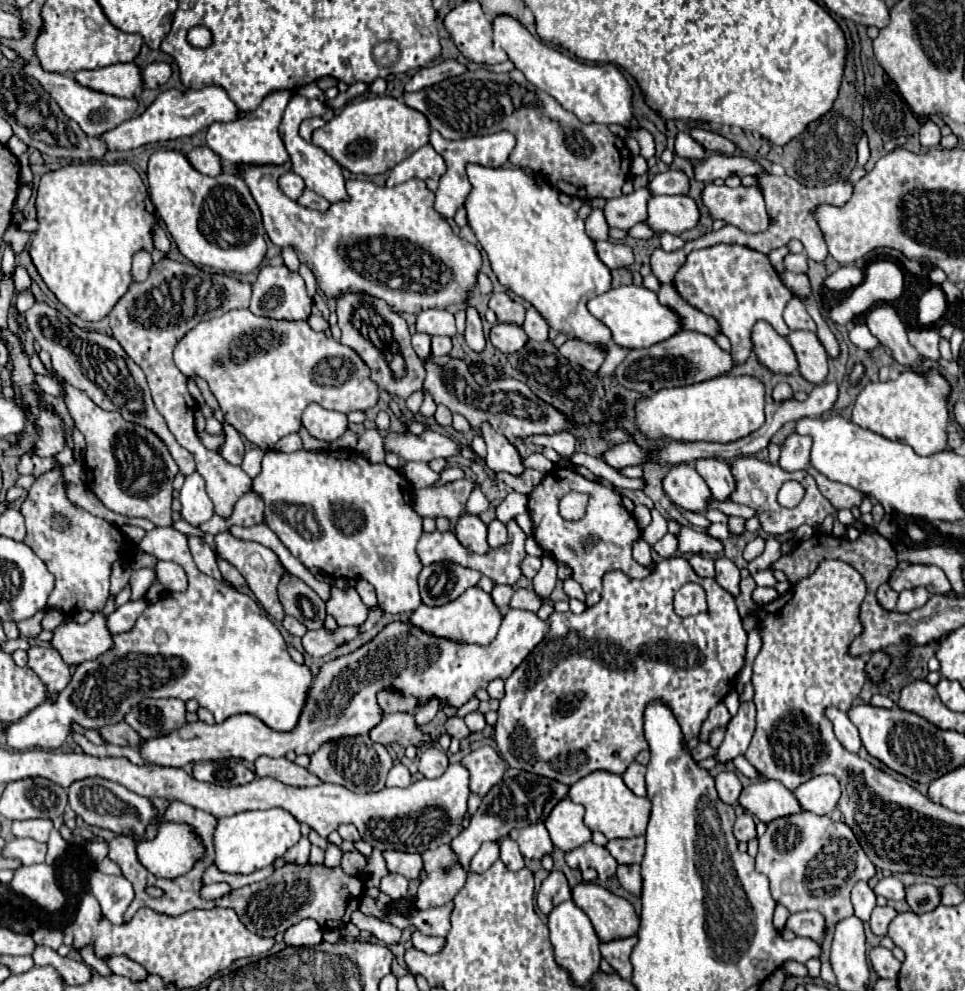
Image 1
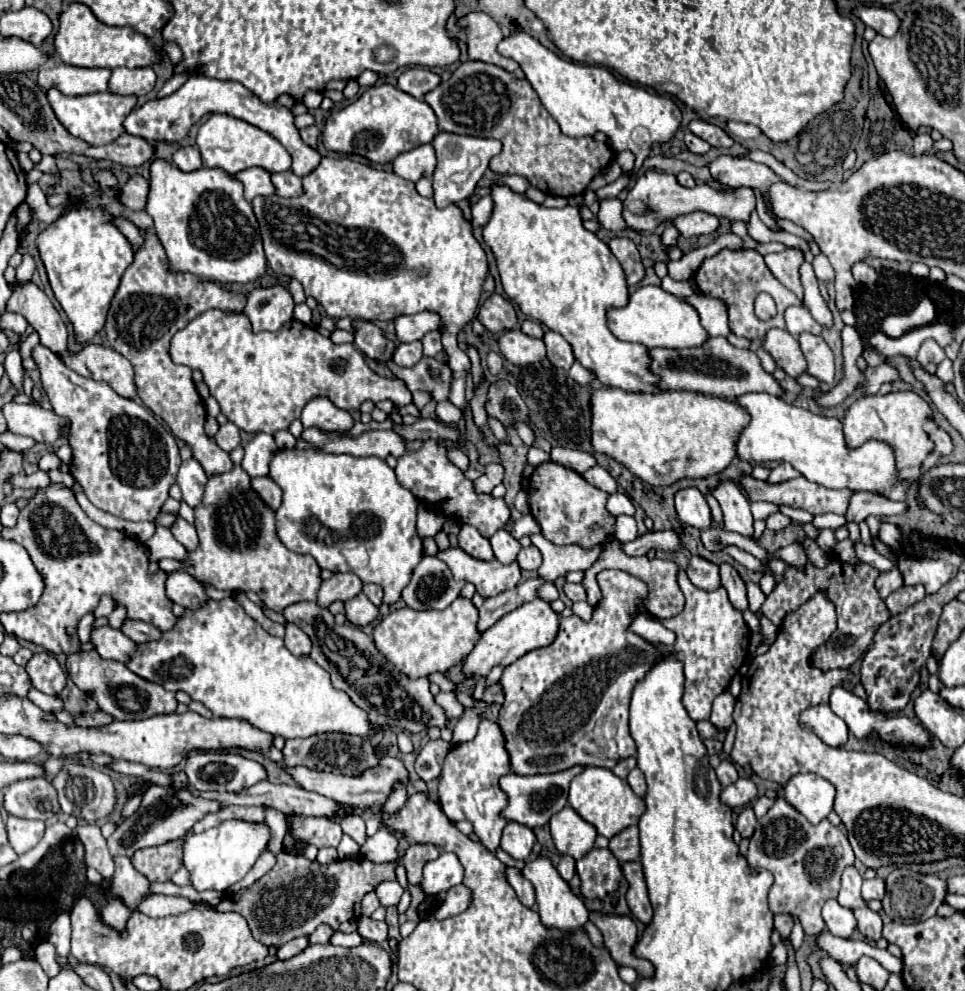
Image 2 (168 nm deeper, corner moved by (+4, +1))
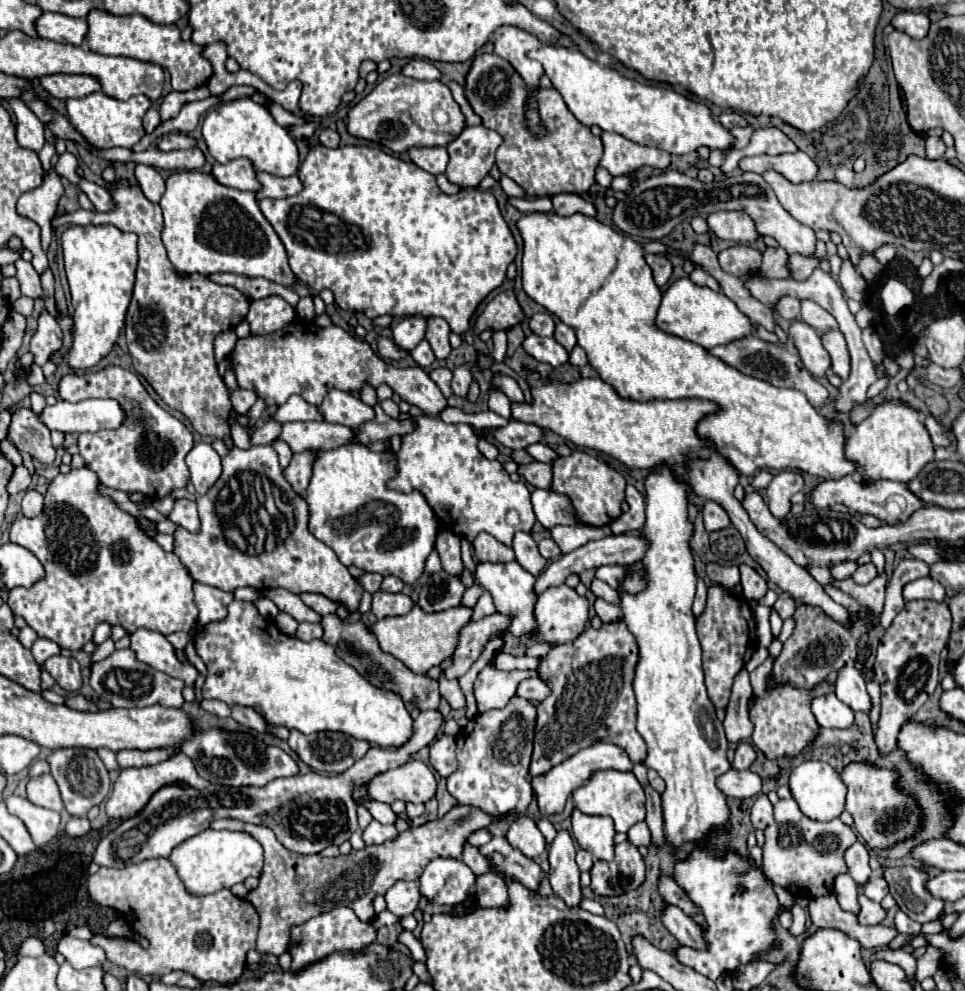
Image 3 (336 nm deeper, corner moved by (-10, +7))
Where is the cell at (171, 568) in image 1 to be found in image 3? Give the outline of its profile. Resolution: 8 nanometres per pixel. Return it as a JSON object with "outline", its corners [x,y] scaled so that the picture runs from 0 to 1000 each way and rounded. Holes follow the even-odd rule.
{"outline":[[[201,588],[201,606],[203,606],[203,613],[207,617],[205,627],[209,631],[234,623],[234,613],[240,604],[242,604],[240,598],[234,598],[226,592]]]}

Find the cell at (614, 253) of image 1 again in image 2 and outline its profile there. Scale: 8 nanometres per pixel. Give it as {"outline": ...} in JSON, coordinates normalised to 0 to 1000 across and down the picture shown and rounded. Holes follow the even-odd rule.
{"outline":[[[638,239],[630,247],[632,247],[634,255],[640,259],[640,263],[645,265],[645,269],[649,273],[651,288],[661,290],[661,286],[667,282],[667,267],[665,267],[659,247],[649,239]]]}

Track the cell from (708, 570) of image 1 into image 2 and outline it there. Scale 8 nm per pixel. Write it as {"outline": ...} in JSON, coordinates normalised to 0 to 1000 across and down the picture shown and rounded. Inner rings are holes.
{"outline":[[[719,560],[713,570],[713,582],[719,590],[732,596],[740,596],[746,592],[746,582],[744,582],[744,570]]]}

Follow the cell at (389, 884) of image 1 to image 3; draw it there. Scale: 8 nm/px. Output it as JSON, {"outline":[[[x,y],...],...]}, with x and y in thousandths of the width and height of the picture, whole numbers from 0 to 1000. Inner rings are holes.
{"outline":[[[410,889],[400,901],[402,917],[410,925],[427,923],[429,917],[433,915],[433,907],[435,907],[435,899],[431,889]]]}

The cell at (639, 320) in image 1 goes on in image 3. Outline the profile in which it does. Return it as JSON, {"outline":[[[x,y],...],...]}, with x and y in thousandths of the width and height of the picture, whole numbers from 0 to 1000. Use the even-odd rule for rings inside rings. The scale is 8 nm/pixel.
{"outline":[[[713,280],[701,282],[688,296],[686,306],[680,316],[680,330],[688,336],[701,338],[705,342],[717,344],[721,348],[727,348],[730,352],[750,348],[763,342],[769,342],[773,338],[779,338],[779,326],[777,322],[756,304],[750,296],[738,294],[734,290],[719,288]]]}

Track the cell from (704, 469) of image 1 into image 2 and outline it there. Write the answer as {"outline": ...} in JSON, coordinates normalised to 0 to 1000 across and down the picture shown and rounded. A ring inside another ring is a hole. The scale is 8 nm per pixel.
{"outline":[[[748,485],[740,493],[740,502],[746,506],[746,512],[750,516],[750,532],[771,542],[779,542],[781,524],[777,518],[777,506],[769,499],[765,489],[759,485]]]}

